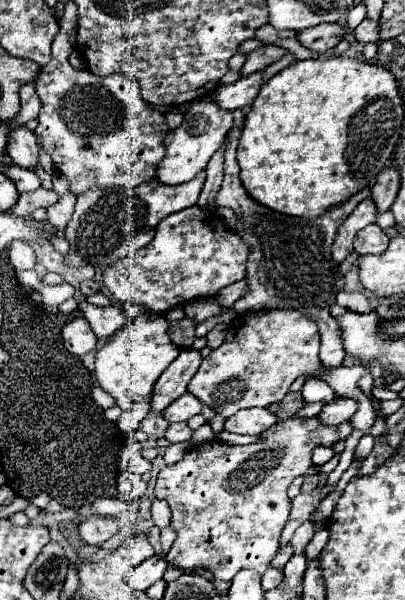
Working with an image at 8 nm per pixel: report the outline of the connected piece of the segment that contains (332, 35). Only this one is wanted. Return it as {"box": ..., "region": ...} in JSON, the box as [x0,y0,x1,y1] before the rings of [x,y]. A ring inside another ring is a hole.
{"box":[299,24,345,52],"region":[[[319,24],[319,26],[313,26],[313,28],[307,28],[307,30],[301,30],[299,32],[299,42],[315,52],[325,52],[333,46],[339,44],[339,40],[343,38],[345,34],[345,26],[341,24]]]}

